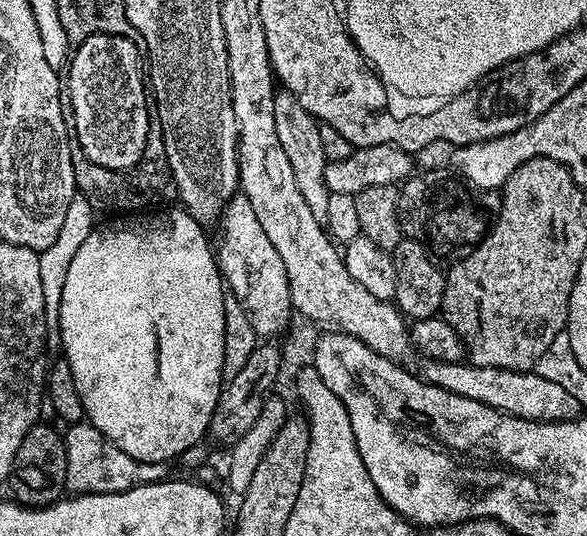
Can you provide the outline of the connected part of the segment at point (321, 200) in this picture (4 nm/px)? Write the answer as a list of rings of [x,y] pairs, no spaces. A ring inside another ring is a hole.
[[[283,89],[277,90],[274,97],[274,121],[278,129],[278,142],[282,144],[282,150],[290,160],[290,169],[294,169],[294,181],[298,181],[298,189],[301,190],[306,205],[310,205],[314,217],[324,221],[330,192],[326,185],[329,161],[323,153],[319,132],[321,124],[306,109],[302,109],[298,97]]]

